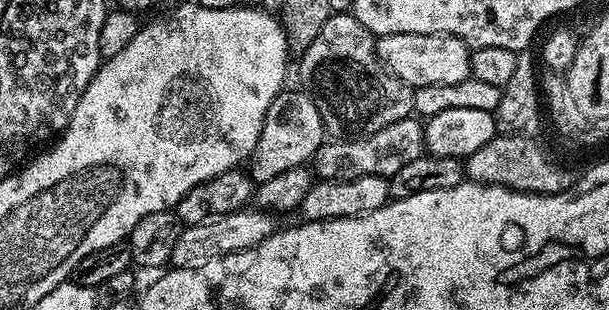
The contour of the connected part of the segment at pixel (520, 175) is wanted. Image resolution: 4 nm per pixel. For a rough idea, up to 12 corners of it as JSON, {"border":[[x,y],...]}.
{"border":[[486,141],[463,160],[473,183],[527,195],[573,188],[531,143]]}

